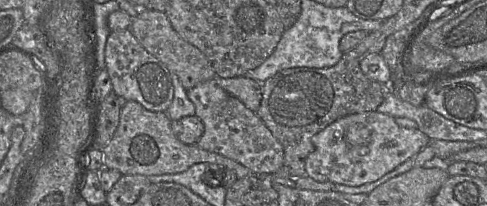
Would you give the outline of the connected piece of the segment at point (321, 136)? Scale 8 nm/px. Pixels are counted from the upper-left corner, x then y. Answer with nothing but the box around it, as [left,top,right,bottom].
[305,111,431,186]

